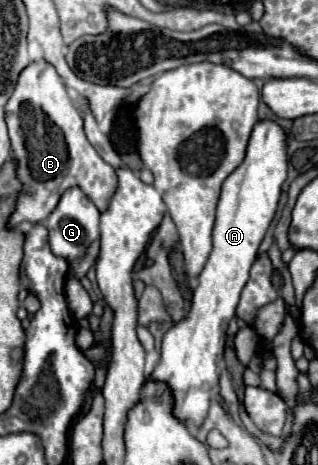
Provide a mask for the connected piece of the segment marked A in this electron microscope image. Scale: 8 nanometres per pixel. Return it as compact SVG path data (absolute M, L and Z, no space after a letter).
M258 122L252 130L244 162L222 184L212 232L214 248L198 276L190 312L166 332L162 340L162 360L150 374L150 378L162 380L172 388L176 400L174 414L184 422L192 420L194 424L200 424L202 416L208 412L212 388L218 384L220 376L228 322L236 314L240 292L248 282L248 272L256 260L258 246L276 214L286 170L286 134L276 122Z

